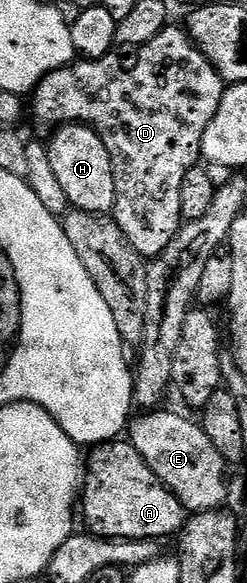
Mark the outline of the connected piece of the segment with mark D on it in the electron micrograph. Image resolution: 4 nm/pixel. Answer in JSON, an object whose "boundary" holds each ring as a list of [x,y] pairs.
{"boundary":[[[174,25],[166,26],[160,33],[156,33],[156,37],[152,37],[152,41],[148,41],[148,45],[137,48],[135,55],[138,56],[135,57],[134,64],[131,67],[125,67],[120,60],[114,59],[113,54],[106,55],[103,59],[75,61],[69,67],[61,67],[43,77],[35,85],[28,99],[28,111],[29,114],[30,111],[34,114],[36,126],[57,129],[67,125],[81,125],[92,128],[102,138],[104,149],[108,149],[108,157],[112,161],[112,173],[116,181],[116,201],[114,202],[112,220],[126,239],[127,246],[146,261],[153,261],[158,258],[158,255],[163,254],[183,226],[182,214],[180,213],[180,185],[184,185],[184,177],[188,177],[191,169],[199,166],[202,159],[204,129],[208,129],[208,121],[212,121],[212,117],[216,117],[216,109],[220,109],[220,101],[224,90],[224,84],[218,75],[218,70],[206,60],[204,53],[200,53],[200,49],[190,40],[189,34],[181,26],[178,27],[174,27]]]}

